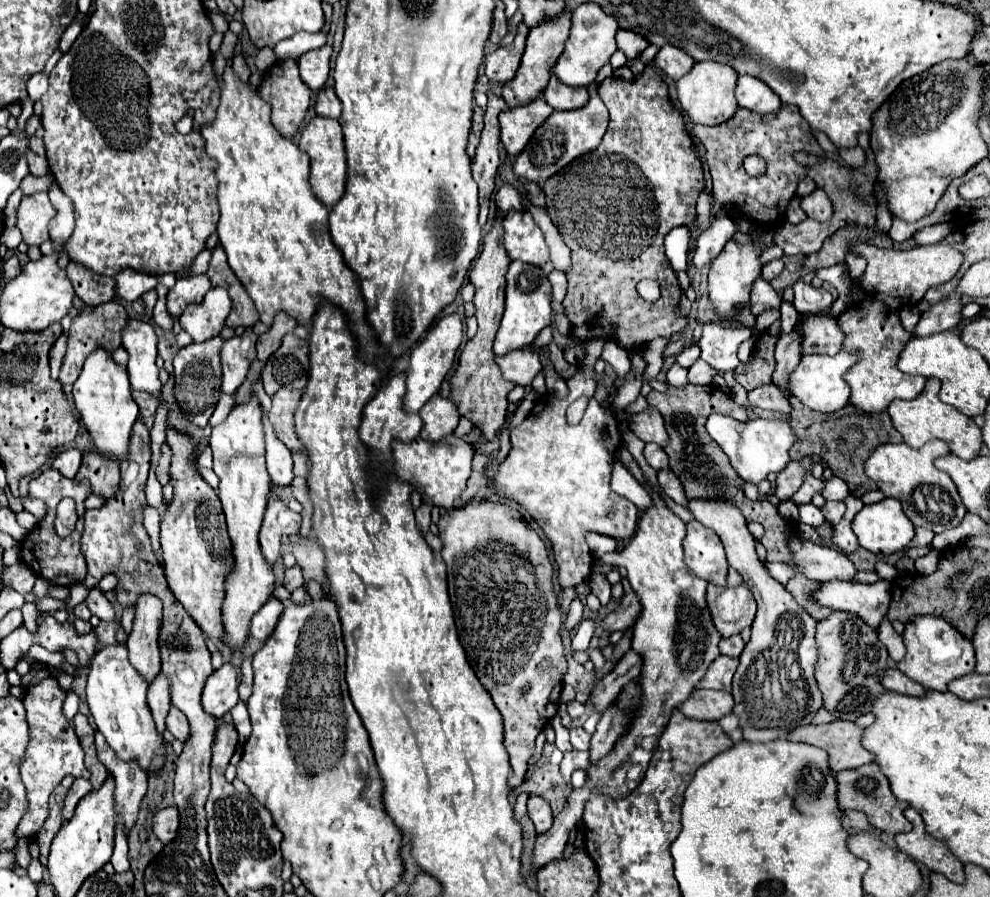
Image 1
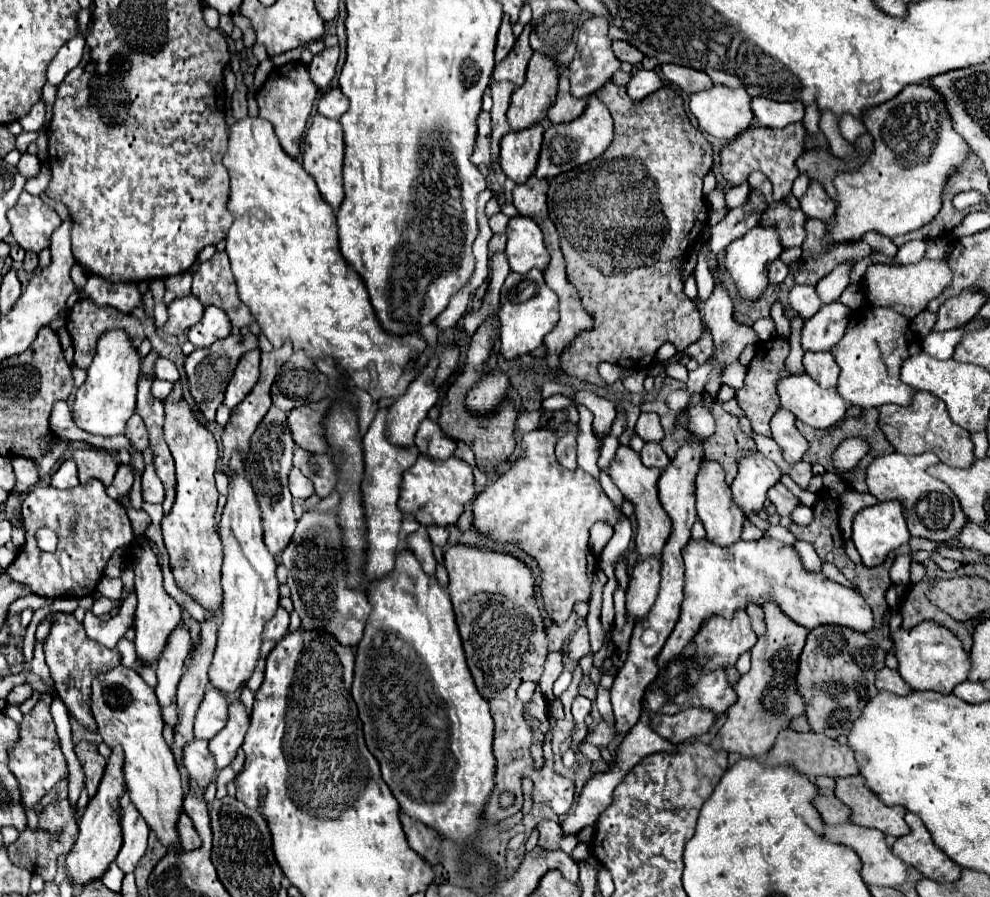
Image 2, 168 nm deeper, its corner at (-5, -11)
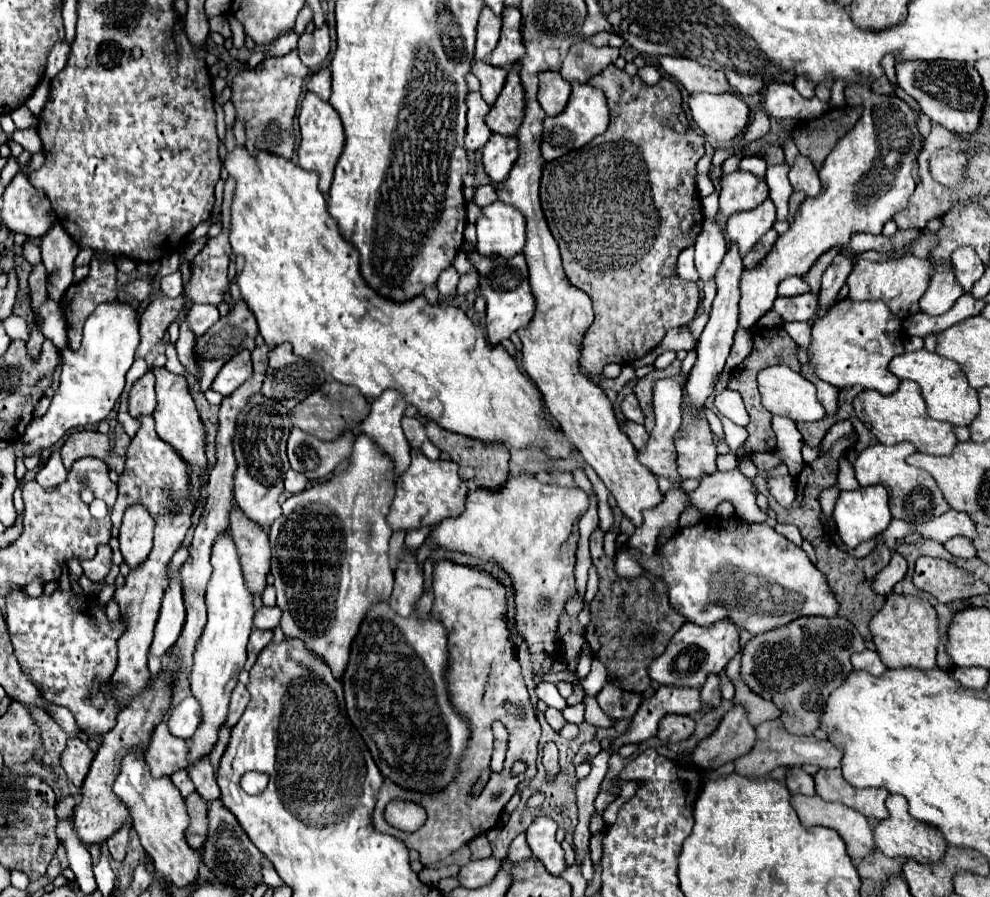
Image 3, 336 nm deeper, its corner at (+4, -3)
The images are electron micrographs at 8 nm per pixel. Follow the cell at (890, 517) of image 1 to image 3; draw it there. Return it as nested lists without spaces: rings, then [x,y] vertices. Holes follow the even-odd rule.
[[[858,486],[856,490],[840,492],[840,496],[834,504],[832,518],[834,518],[836,530],[838,530],[838,536],[842,538],[842,542],[848,548],[856,548],[860,542],[870,540],[888,528],[892,516],[890,516],[890,508],[888,508],[886,488],[884,486]]]

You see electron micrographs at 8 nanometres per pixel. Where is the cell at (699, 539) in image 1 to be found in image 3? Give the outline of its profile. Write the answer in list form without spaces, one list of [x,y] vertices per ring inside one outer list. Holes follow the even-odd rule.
[[[708,516],[694,526],[678,530],[666,544],[658,546],[654,556],[646,558],[636,550],[632,550],[630,556],[644,566],[644,570],[666,584],[670,604],[696,626],[710,626],[728,618],[740,630],[746,628],[752,636],[756,636],[776,626],[784,626],[800,616],[836,616],[836,598],[828,594],[824,576],[816,570],[800,546],[788,542],[768,524],[752,524],[736,516],[728,520],[720,516]]]

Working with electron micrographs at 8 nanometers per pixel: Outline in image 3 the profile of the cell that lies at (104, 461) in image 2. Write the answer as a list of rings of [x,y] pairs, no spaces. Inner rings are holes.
[[[84,430],[84,432],[74,432],[68,436],[68,440],[62,446],[62,460],[64,466],[70,470],[72,462],[84,456],[94,456],[94,458],[106,458],[110,454],[112,442],[108,436],[100,434],[100,432],[92,432],[92,430]]]

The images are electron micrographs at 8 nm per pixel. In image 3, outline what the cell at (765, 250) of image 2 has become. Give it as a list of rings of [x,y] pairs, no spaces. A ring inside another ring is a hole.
[[[766,198],[760,206],[732,214],[728,218],[728,240],[738,244],[740,254],[744,256],[776,222],[776,206]]]

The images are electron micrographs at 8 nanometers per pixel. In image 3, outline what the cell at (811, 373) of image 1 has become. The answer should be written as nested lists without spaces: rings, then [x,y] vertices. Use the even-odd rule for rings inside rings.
[[[784,364],[764,368],[758,374],[758,386],[760,386],[758,390],[762,396],[762,406],[768,408],[770,414],[786,416],[794,422],[816,422],[816,420],[824,418],[824,408],[816,400],[816,386]]]

